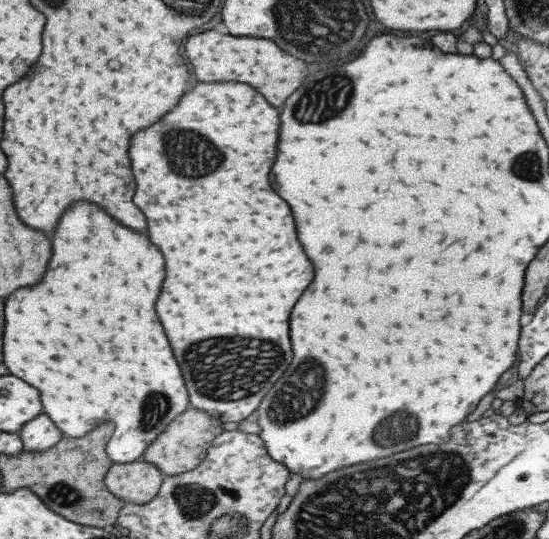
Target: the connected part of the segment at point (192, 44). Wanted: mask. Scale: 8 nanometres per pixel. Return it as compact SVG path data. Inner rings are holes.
M207 31L189 37L185 43L189 63L195 67L195 77L203 83L239 81L255 87L271 105L279 107L307 79L307 63L287 55L274 41L257 37L239 37L229 33Z

